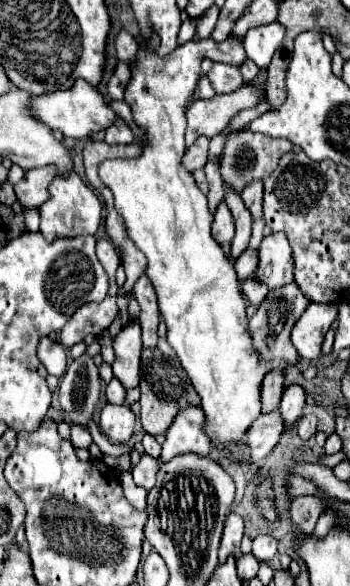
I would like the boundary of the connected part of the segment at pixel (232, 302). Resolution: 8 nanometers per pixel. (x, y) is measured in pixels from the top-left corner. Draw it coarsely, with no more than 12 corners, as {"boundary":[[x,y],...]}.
{"boundary":[[141,37],[123,97],[141,155],[101,163],[207,415],[249,463],[263,375],[233,263],[183,167],[205,57]]}

